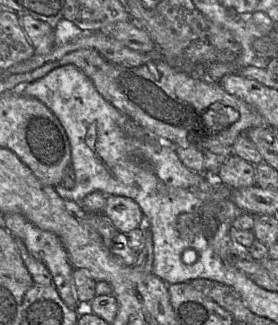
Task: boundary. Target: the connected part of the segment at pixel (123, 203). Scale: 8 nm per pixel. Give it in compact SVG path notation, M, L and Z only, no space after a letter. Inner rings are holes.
M107 195L103 214L123 234L144 227L144 214L138 203L129 197Z

